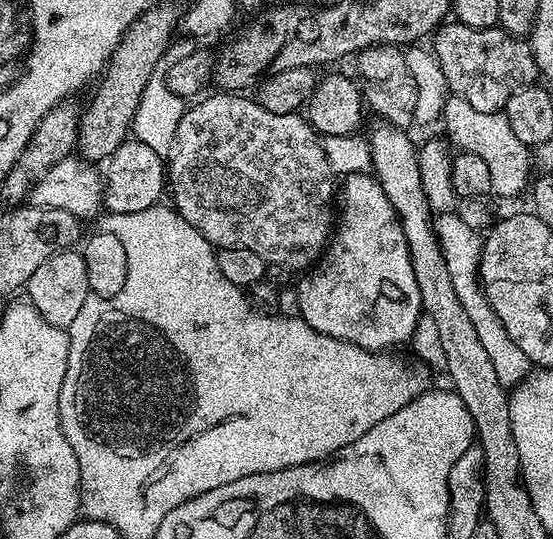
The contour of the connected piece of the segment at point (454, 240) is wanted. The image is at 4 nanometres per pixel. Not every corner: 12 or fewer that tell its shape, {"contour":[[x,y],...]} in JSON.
{"contour":[[456,212],[436,218],[451,283],[479,323],[501,385],[529,375],[523,350],[492,310],[478,269],[482,234]]}

